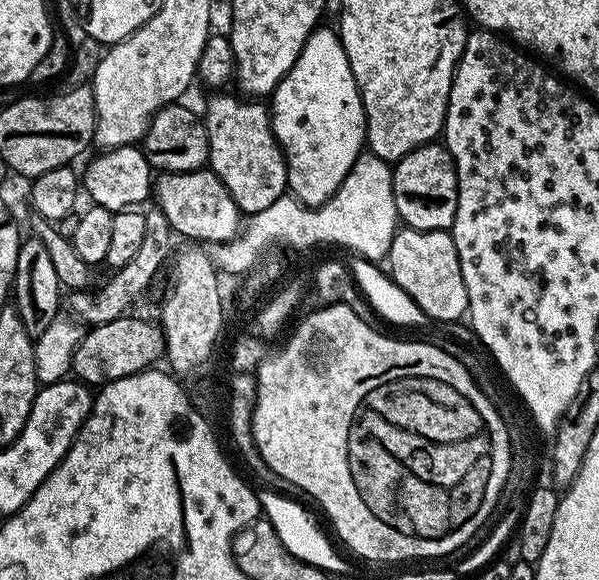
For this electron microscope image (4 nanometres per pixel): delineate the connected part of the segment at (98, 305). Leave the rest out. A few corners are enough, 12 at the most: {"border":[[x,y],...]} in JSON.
{"border":[[144,211],[145,239],[98,294],[70,291],[66,309],[94,327],[126,317],[166,269],[175,241],[167,216]]}

